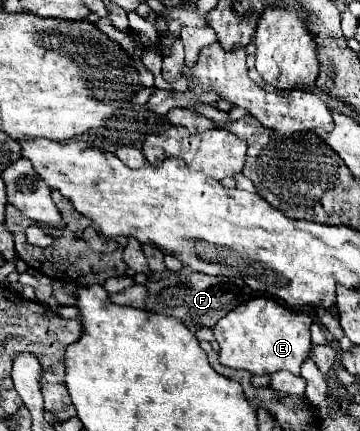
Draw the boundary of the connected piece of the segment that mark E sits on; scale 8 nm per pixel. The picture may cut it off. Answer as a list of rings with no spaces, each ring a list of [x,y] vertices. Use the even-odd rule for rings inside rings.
[[[257,296],[223,316],[213,326],[213,334],[221,346],[219,360],[223,366],[249,370],[251,374],[273,374],[279,370],[299,374],[299,368],[313,346],[309,326],[309,314],[289,310],[273,298]]]

